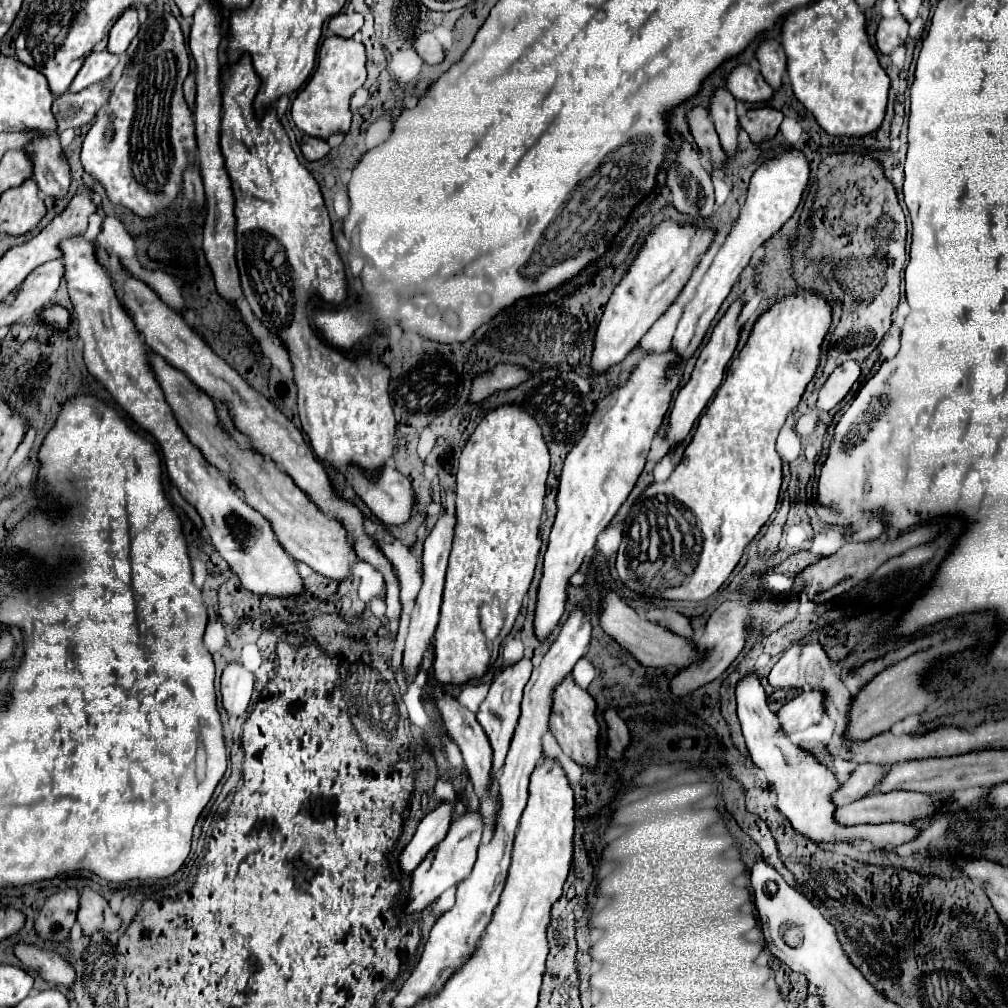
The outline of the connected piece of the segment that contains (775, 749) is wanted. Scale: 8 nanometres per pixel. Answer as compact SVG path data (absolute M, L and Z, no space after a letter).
M751 671L743 679L739 679L735 687L737 697L737 715L743 727L743 737L749 749L753 763L757 763L763 771L767 781L773 785L777 795L777 809L791 821L797 833L803 833L811 841L827 841L827 843L841 843L845 839L867 839L877 849L897 847L909 843L917 837L917 829L905 823L883 823L883 825L857 825L857 827L841 827L833 819L835 805L831 803L831 793L839 787L835 775L817 763L809 751L799 749L793 745L783 733L777 729L777 717L767 705L765 689L757 677L757 671Z

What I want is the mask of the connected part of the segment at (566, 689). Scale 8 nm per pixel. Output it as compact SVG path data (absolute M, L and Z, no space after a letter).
M565 677L561 681L561 685L553 691L553 705L551 705L551 717L549 717L549 727L557 739L557 743L561 745L563 753L575 761L577 765L581 765L583 769L597 769L599 765L599 723L597 723L597 705L595 699L579 689L573 679Z

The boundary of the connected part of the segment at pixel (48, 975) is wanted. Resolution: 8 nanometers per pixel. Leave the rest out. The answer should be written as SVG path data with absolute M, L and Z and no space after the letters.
M19 943L15 947L15 955L21 959L21 963L25 967L31 967L47 983L51 983L51 985L63 985L67 989L73 987L73 983L75 983L75 971L57 953L43 951L43 949L33 949L29 945L21 945Z

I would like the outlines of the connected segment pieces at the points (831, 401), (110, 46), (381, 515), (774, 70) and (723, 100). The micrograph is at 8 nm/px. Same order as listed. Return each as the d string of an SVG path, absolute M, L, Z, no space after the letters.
M845 361L843 365L839 365L829 379L825 381L825 385L819 389L819 399L817 399L817 409L821 411L829 411L833 409L853 387L853 383L859 379L861 373L861 363L855 361Z
M125 11L119 21L113 25L111 33L109 33L109 43L107 43L107 51L113 55L121 55L127 51L129 43L133 41L133 37L139 31L139 21L137 21L137 11Z
M387 463L383 469L381 469L381 475L379 479L369 479L365 477L357 467L349 467L345 471L345 477L353 483L357 495L365 501L365 505L373 511L373 515L377 515L377 519L381 519L385 525L393 525L393 527L399 527L399 525L405 525L413 511L415 511L415 505L417 505L417 499L415 499L415 489L411 485L411 481L401 475L397 471L397 467L393 463Z
M767 39L757 49L757 59L761 65L761 75L777 91L783 85L783 73L787 71L787 55L775 39Z
M719 89L711 101L711 115L721 139L721 147L729 157L737 155L739 117L735 113L735 97L729 91Z

